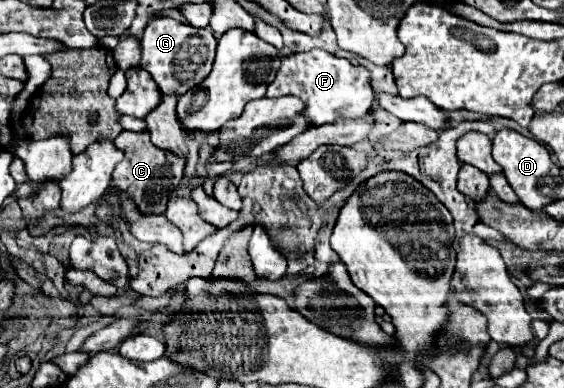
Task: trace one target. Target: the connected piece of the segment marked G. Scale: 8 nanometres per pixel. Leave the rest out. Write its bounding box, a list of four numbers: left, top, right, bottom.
[139,18,217,96]

